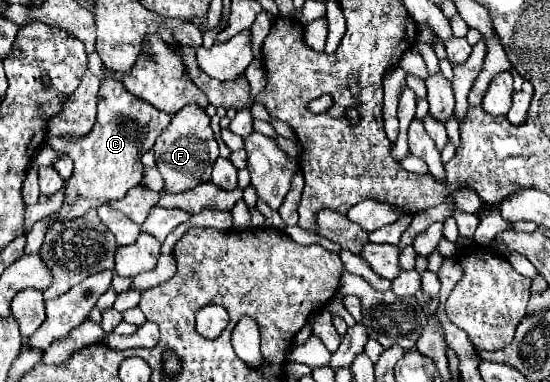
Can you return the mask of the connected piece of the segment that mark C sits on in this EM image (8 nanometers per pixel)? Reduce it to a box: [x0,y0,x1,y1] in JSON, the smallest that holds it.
[47,51,171,218]

